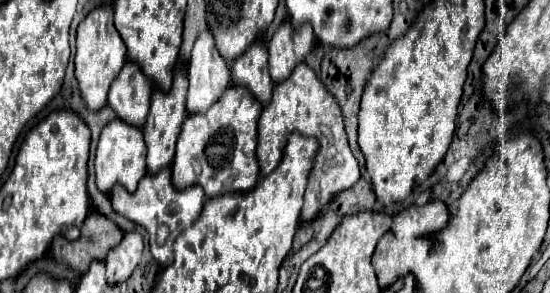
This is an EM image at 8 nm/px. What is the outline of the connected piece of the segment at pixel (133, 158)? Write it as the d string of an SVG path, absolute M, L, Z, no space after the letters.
M113 120L109 122L101 136L99 136L99 144L97 144L97 152L95 152L95 182L99 186L99 190L103 190L103 194L109 194L113 190L115 184L125 186L129 192L137 190L139 180L147 174L145 168L145 142L143 142L143 134L139 128L129 126L123 120Z

